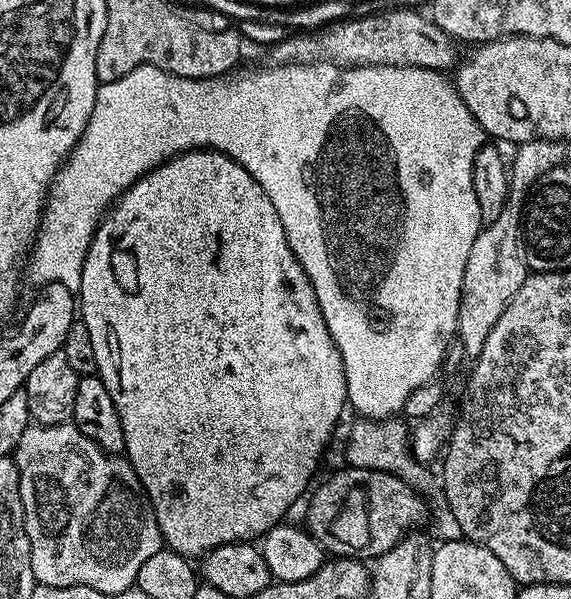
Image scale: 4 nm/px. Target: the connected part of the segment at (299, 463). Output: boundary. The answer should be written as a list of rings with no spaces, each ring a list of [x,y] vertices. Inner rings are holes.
[[[211,150],[181,152],[179,156],[172,157],[169,163],[160,164],[157,168],[153,168],[138,182],[134,182],[134,186],[126,189],[120,195],[119,200],[108,209],[104,219],[97,226],[96,233],[92,239],[92,245],[86,254],[86,262],[82,266],[82,286],[78,290],[78,316],[86,326],[86,330],[90,330],[90,342],[94,342],[96,372],[100,377],[100,381],[106,386],[106,390],[110,390],[110,398],[114,398],[114,406],[118,410],[118,418],[122,422],[126,459],[132,463],[134,474],[138,474],[138,478],[144,487],[144,492],[152,504],[152,509],[156,511],[160,539],[171,551],[177,552],[179,556],[203,558],[223,544],[259,541],[271,528],[275,528],[277,524],[287,517],[284,515],[291,510],[292,503],[304,491],[307,493],[310,485],[313,483],[312,475],[315,474],[316,467],[319,466],[320,459],[323,458],[324,451],[328,448],[328,439],[331,438],[332,431],[335,430],[336,423],[339,422],[340,415],[343,414],[344,408],[346,409],[348,404],[348,383],[346,382],[344,363],[340,357],[340,351],[330,334],[330,330],[326,326],[326,318],[322,316],[318,298],[314,294],[314,286],[310,282],[306,270],[300,264],[300,259],[294,254],[294,250],[290,250],[290,242],[286,238],[286,230],[282,226],[282,218],[278,218],[278,210],[274,210],[274,202],[270,202],[266,190],[262,190],[262,186],[258,186],[258,182],[253,180],[252,175],[239,162],[226,154]]]

